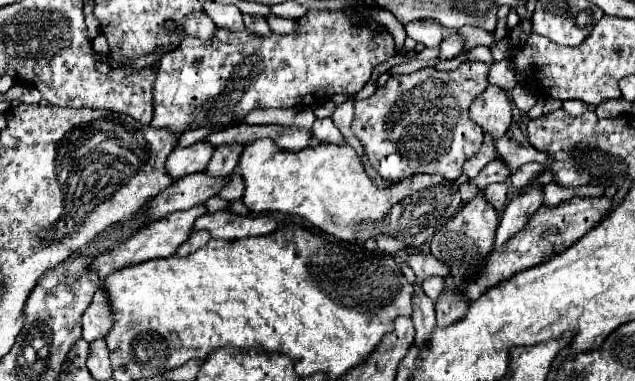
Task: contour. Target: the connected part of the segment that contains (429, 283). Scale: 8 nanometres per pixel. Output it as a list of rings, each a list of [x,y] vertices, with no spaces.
[[[431,276],[431,278],[427,278],[423,282],[423,290],[425,290],[425,294],[431,300],[437,300],[439,298],[439,294],[443,292],[443,286],[445,286],[445,278],[441,278],[441,276]]]

